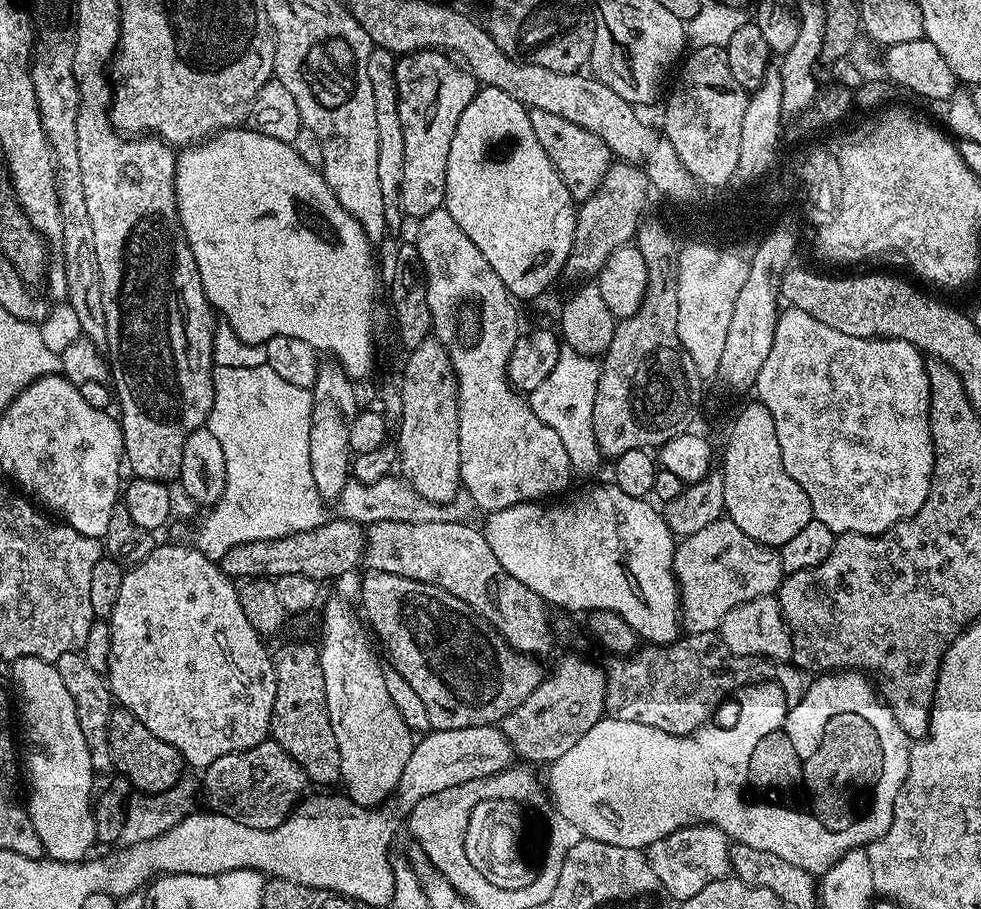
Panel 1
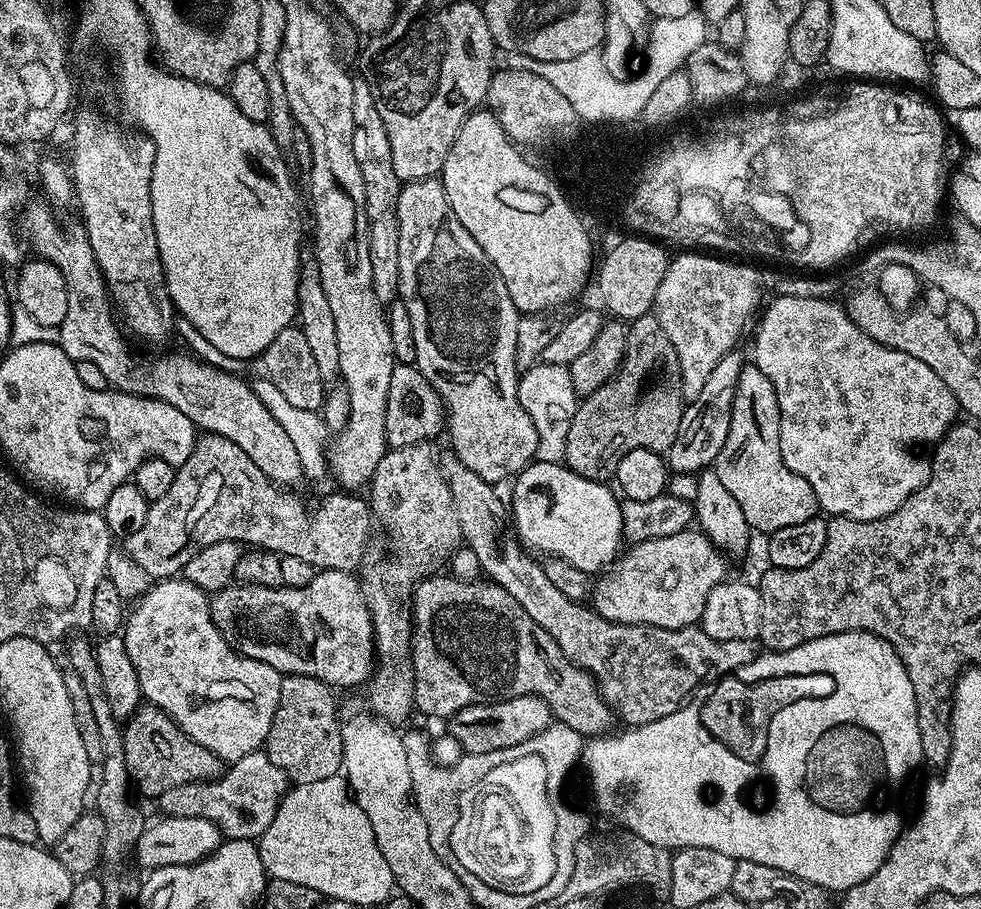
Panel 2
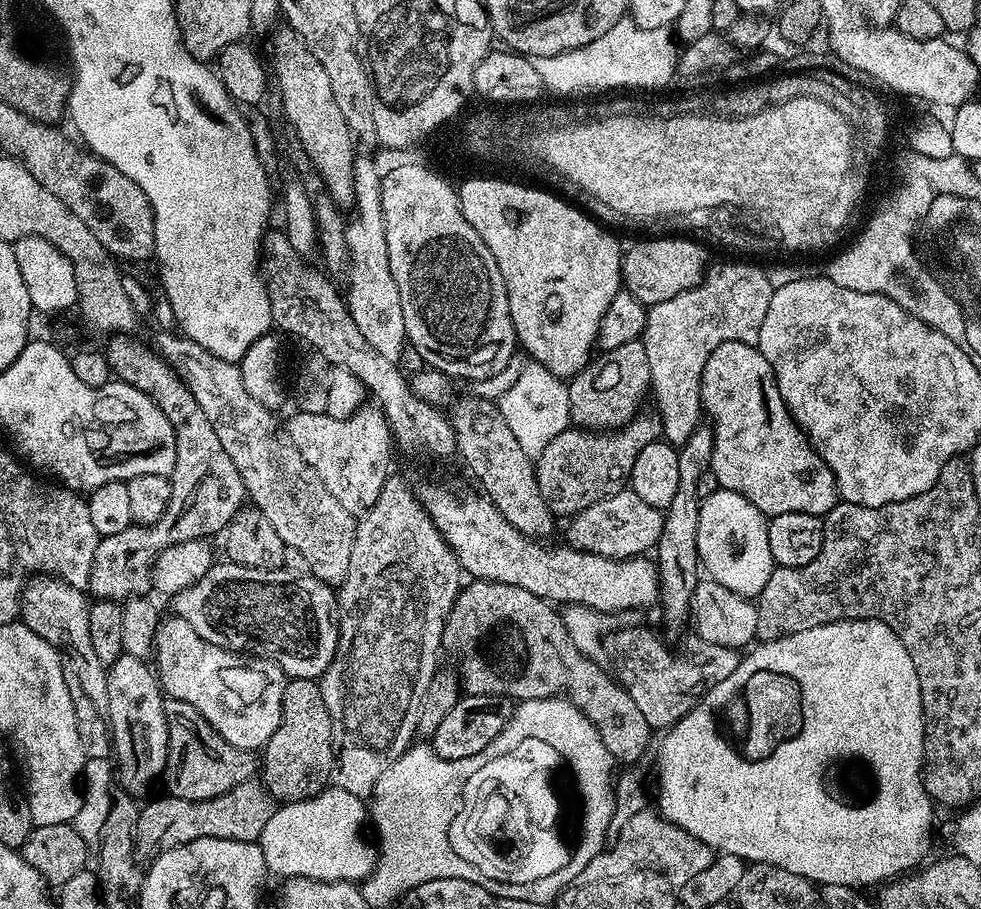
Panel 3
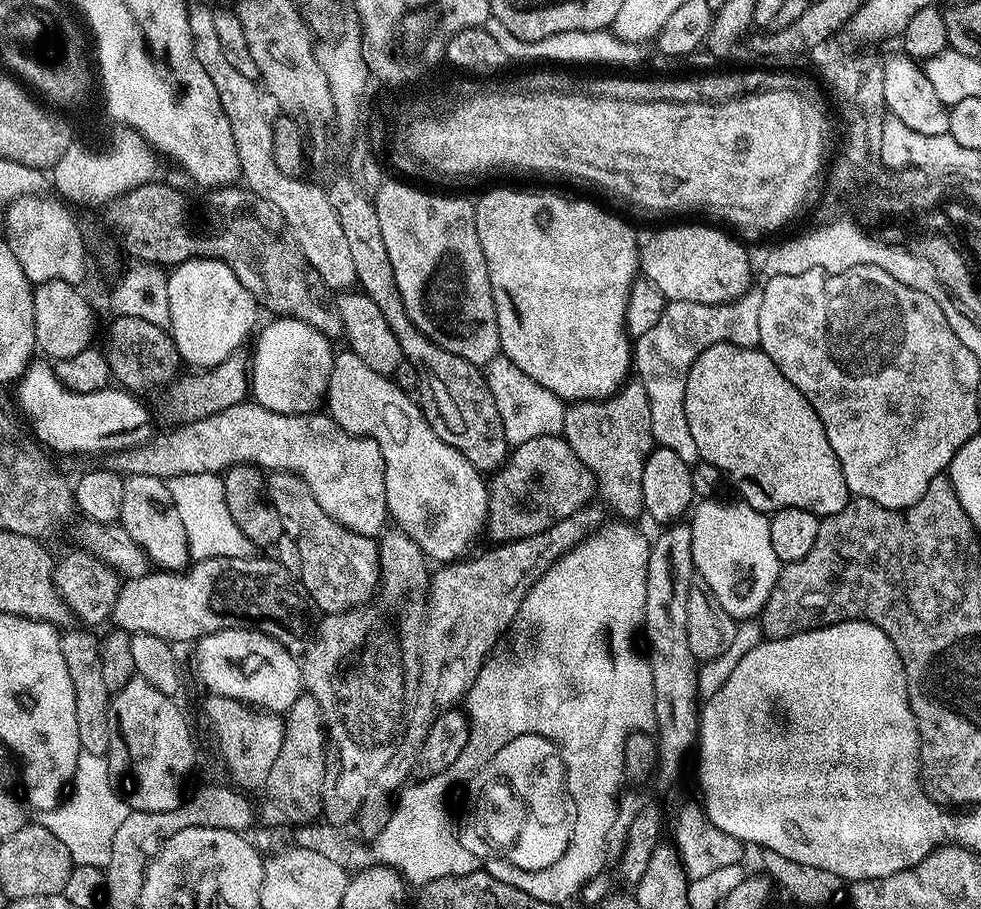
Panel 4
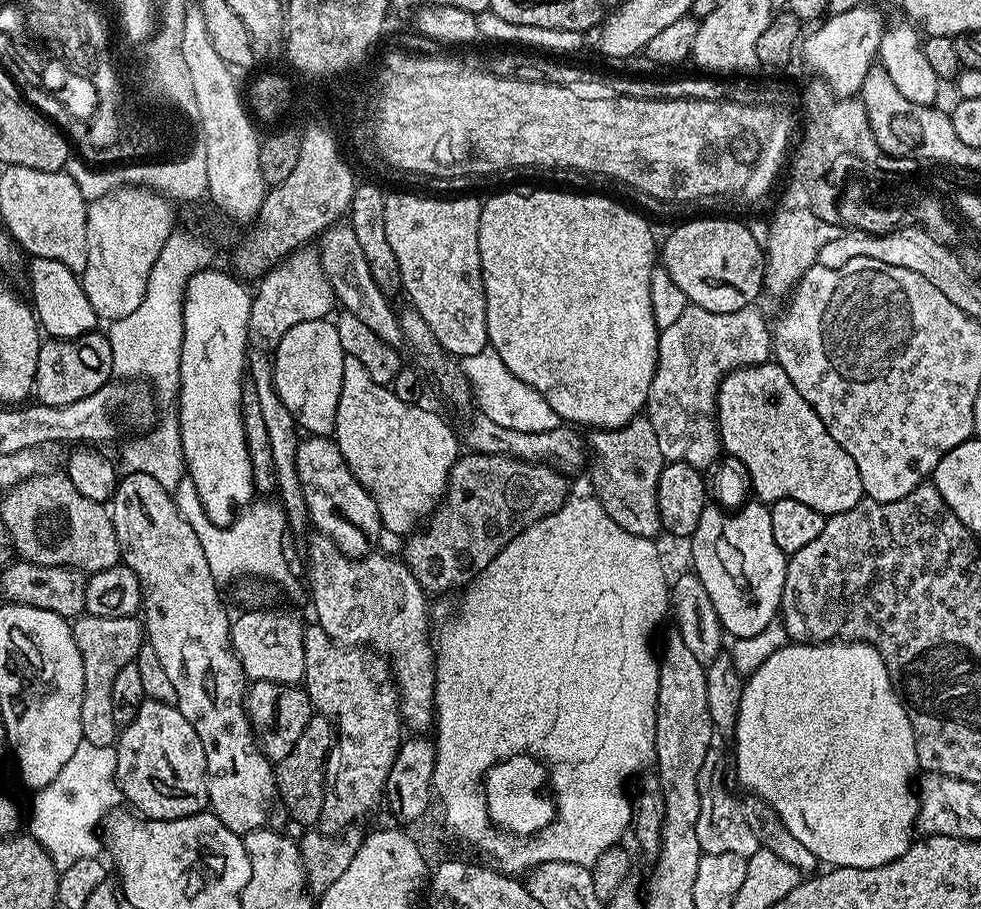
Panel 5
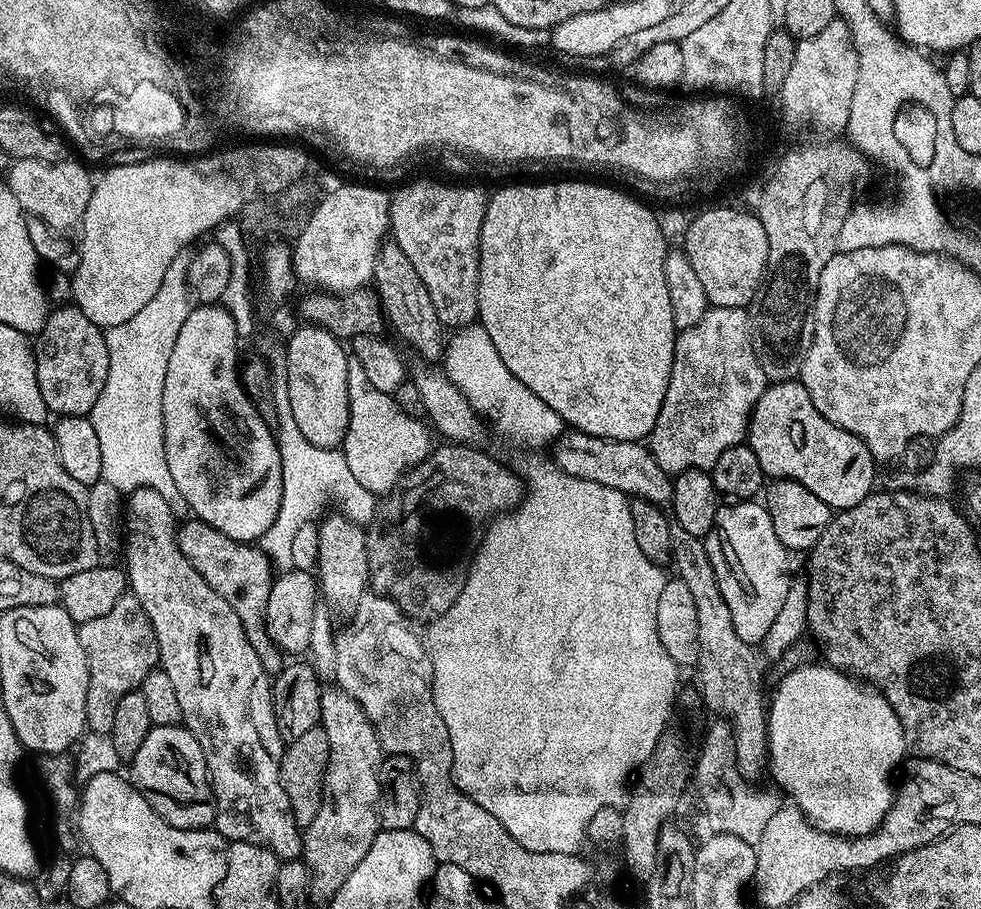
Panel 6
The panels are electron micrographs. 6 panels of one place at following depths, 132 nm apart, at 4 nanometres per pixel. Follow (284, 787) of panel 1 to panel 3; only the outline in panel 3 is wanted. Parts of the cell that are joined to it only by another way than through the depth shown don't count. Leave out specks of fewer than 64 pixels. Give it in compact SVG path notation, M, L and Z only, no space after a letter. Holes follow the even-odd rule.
M253 778L234 786L226 794L209 800L187 800L174 798L167 794L161 795L161 800L149 799L138 814L136 823L136 855L141 861L151 862L161 856L166 848L177 848L186 842L194 842L198 838L226 838L227 840L241 840L242 842L256 842L268 831L268 823L274 811L272 795L264 789L259 779Z

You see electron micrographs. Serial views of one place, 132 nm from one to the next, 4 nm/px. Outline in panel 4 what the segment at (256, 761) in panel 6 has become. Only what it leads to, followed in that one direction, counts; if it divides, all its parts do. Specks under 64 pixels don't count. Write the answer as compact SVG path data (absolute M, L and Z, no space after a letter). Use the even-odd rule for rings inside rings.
M129 476L125 479L122 490L122 514L118 523L142 546L149 561L157 569L165 572L183 572L189 567L186 526L178 518L178 510L170 498L170 490L165 481L157 476Z

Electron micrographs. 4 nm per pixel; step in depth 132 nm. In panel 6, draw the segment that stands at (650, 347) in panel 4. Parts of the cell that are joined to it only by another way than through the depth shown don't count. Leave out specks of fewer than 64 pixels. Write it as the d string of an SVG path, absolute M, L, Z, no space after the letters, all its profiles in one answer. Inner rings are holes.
M709 307L701 320L683 329L676 337L669 382L650 437L652 457L669 474L691 468L711 470L722 450L730 450L730 446L745 439L752 405L764 393L765 387L764 368L756 357L756 346L752 343L749 309Z

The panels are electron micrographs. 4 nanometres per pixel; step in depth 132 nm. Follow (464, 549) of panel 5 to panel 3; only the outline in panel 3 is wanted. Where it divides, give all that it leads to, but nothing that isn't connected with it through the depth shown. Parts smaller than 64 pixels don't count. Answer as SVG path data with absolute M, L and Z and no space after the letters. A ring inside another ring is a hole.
M652 410L641 411L631 422L615 430L585 430L569 426L534 460L538 490L549 511L557 517L571 518L586 510L586 506L594 506L594 502L602 502L602 498L625 491L632 478L634 458L661 436L660 417Z

